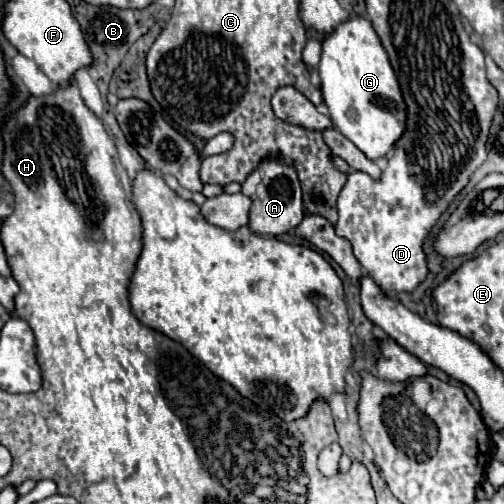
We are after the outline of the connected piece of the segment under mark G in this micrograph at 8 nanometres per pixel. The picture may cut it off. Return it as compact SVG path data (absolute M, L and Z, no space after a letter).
M348 18L322 42L318 74L334 126L370 160L384 158L404 134L406 106L388 54L366 18Z

